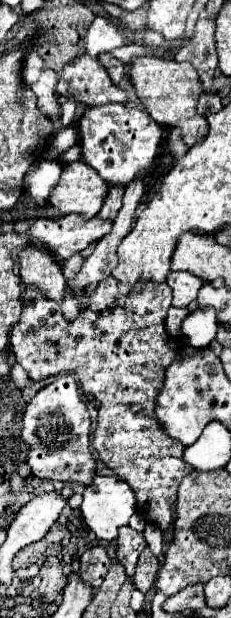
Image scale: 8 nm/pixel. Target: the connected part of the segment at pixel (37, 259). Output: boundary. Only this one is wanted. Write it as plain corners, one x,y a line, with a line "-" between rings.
37,246
23,248
19,252
19,266
21,266
21,282
25,286
39,288
49,300
61,302
66,288
61,266
57,260
45,250

